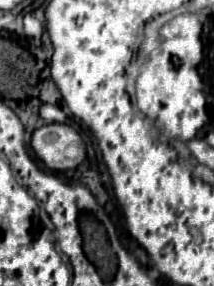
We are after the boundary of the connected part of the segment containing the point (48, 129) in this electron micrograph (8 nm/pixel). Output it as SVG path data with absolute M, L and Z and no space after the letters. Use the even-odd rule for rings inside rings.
M67 124L41 126L33 132L31 148L51 170L77 168L87 156L83 138Z

